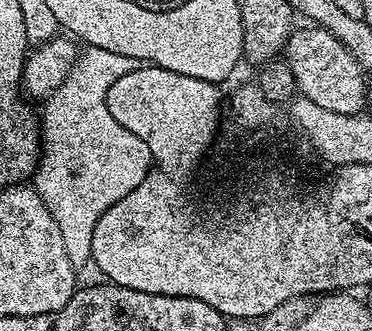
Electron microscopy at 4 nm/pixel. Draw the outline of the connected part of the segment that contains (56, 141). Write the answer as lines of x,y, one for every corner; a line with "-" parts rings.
87,46
79,50
78,56
68,69
66,79
43,102
42,113
42,152
40,163
34,174
34,188
46,203
50,215
54,215
54,223
58,223
58,231
62,231
62,243
66,247
66,255
70,263
77,267
86,266
92,260
92,232
94,223
102,219
102,215
118,199
130,195
142,179
146,179
149,169
153,168
150,147
134,135
134,131
126,131
114,115
110,115
110,107
106,107
106,95
110,91
110,83
122,79
130,71
138,67
134,58
104,51
100,47

